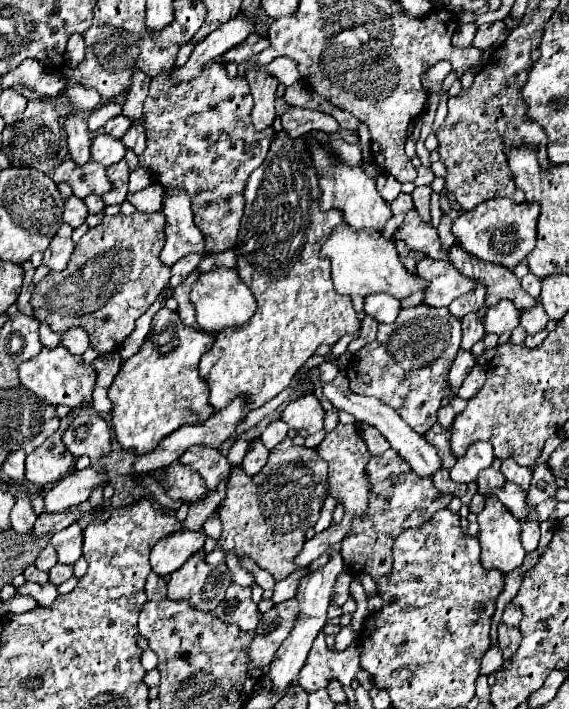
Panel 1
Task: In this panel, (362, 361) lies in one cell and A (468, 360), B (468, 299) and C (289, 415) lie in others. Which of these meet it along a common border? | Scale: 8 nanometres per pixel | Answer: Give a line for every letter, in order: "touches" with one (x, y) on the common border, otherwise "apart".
A: touches (447, 375)
B: touches (453, 314)
C: apart

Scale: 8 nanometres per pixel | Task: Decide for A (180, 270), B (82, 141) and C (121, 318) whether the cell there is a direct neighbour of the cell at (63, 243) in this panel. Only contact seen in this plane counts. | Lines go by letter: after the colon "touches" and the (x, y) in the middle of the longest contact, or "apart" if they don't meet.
A: apart
B: apart
C: touches (67, 262)

